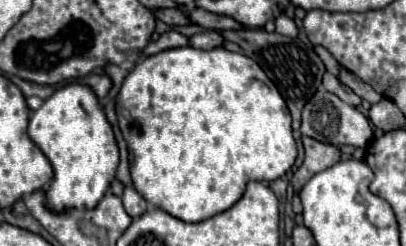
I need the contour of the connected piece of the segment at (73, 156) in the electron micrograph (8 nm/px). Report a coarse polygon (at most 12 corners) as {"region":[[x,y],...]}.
{"region":[[57,88],[29,136],[47,206],[97,206],[119,146],[95,92]]}

